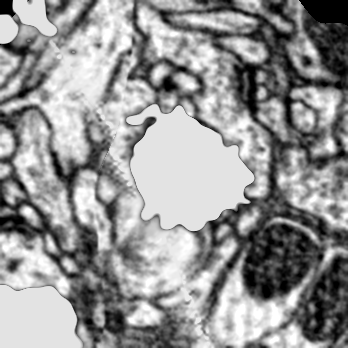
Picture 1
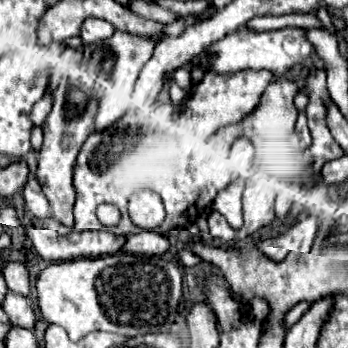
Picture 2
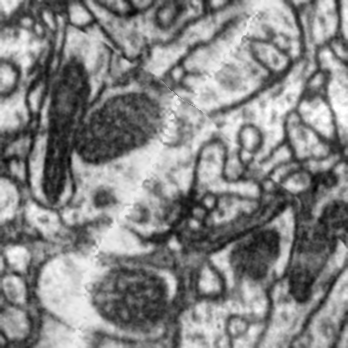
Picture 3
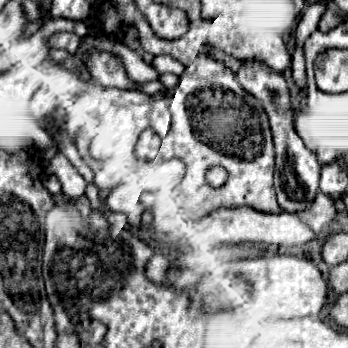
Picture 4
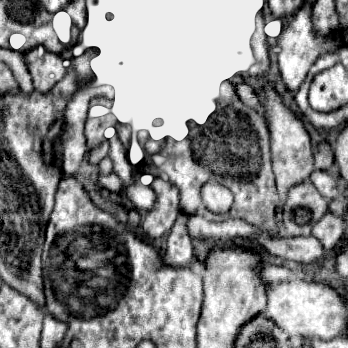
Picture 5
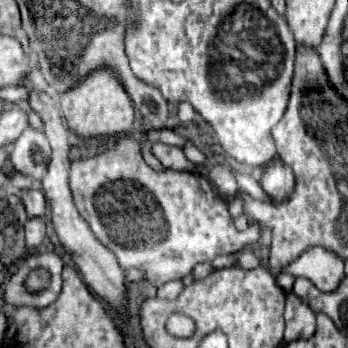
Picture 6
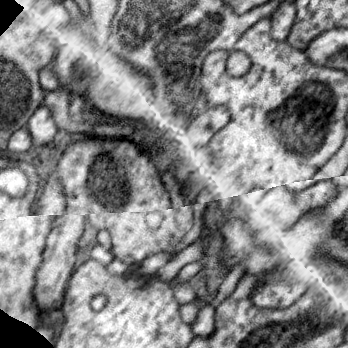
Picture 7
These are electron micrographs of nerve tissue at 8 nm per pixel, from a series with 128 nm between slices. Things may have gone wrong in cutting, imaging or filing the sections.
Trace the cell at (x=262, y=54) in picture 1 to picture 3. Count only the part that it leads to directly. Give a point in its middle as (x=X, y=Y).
(x=313, y=111)

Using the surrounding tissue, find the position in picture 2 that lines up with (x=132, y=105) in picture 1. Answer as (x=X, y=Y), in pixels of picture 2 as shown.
(x=243, y=98)

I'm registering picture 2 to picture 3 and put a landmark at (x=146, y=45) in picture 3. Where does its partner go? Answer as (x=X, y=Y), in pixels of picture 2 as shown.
(x=153, y=50)

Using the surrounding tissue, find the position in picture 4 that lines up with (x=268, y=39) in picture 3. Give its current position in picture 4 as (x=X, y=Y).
(x=74, y=29)

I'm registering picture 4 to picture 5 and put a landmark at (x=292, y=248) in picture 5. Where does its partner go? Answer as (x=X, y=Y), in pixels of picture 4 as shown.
(x=292, y=229)

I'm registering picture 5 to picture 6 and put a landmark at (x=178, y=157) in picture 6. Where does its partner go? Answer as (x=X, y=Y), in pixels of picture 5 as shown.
(x=167, y=190)

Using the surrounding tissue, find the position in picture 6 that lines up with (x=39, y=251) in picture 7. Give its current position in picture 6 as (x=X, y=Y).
(x=111, y=330)

